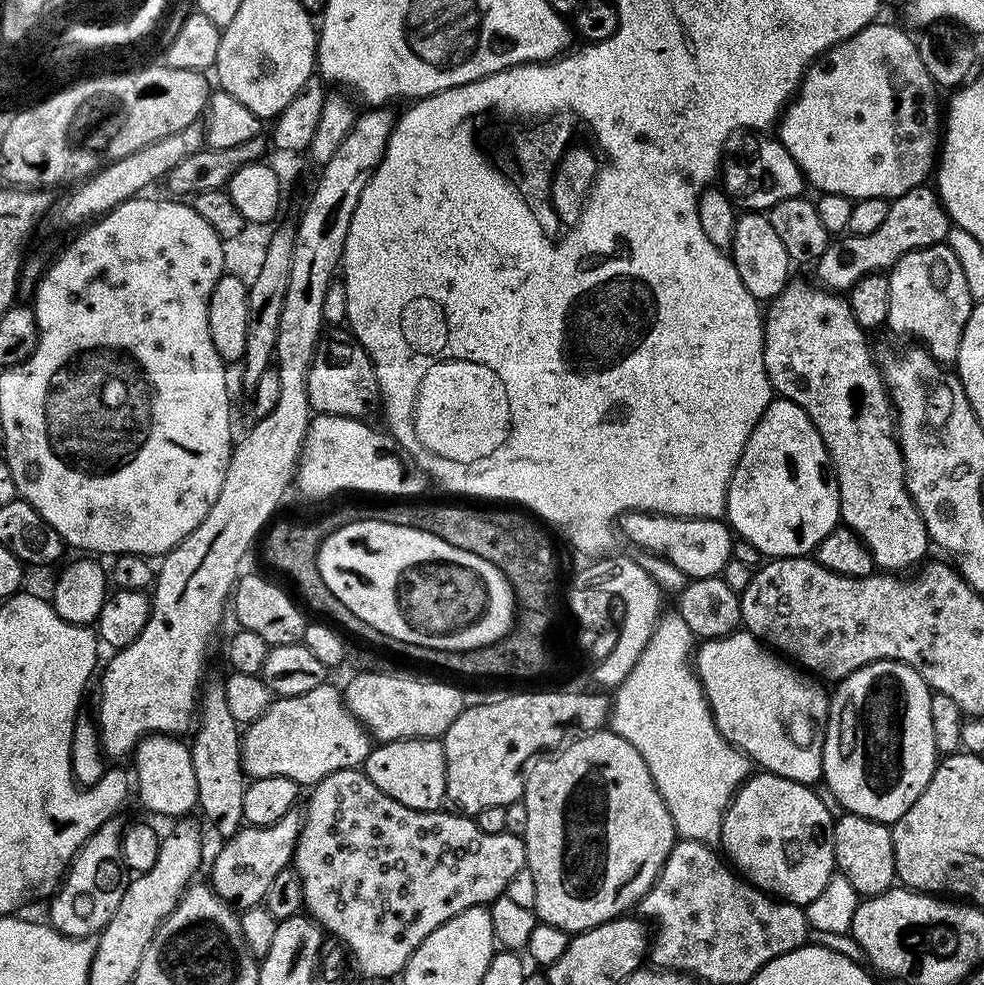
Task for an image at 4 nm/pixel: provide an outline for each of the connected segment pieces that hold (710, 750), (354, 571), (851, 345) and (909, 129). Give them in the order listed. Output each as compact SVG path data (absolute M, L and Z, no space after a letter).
M678 614L661 615L660 623L652 631L650 642L646 642L638 662L634 662L634 670L630 670L628 677L615 689L614 699L610 704L610 728L626 738L626 742L630 742L630 746L634 746L638 754L642 754L666 802L666 810L670 810L677 837L712 846L720 839L723 816L728 804L740 785L750 776L750 761L718 730L712 717L712 707L704 696L700 677L696 675L693 656L694 637L690 626L686 626L686 622Z
M359 520L341 524L341 528L333 527L325 536L324 541L320 543L320 549L316 552L316 570L322 578L322 582L326 586L330 586L330 594L334 594L334 598L338 598L338 602L344 603L346 610L358 614L358 618L362 618L362 622L370 623L382 634L386 634L398 642L410 642L418 646L446 650L447 652L489 647L512 632L517 622L518 605L516 606L516 603L518 603L518 597L512 591L512 586L502 574L502 570L498 570L498 566L486 562L486 558L478 558L478 554L458 550L458 546L450 546L450 542L442 542L442 538L429 532L414 530L410 526L394 526L390 522L378 522L377 520Z
M789 279L788 284L767 305L766 315L764 316L764 361L766 362L766 374L770 378L773 389L783 399L794 402L804 413L811 418L822 442L828 451L828 458L832 461L832 471L836 478L836 485L840 491L840 518L843 527L849 528L856 533L860 540L868 547L872 555L873 565L877 569L889 574L900 574L905 570L912 570L925 559L924 556L930 549L928 531L922 520L922 514L916 509L916 504L912 500L912 495L908 492L908 483L904 477L904 456L900 453L900 442L896 435L896 418L892 407L892 397L888 394L888 385L884 383L884 378L880 374L877 361L872 360L872 352L868 349L868 340L865 329L860 327L854 314L850 310L847 299L843 295L837 294L823 286L815 283L807 284L804 280Z
M873 22L867 24L858 34L854 34L849 40L844 40L841 44L835 44L828 49L819 60L814 60L808 71L804 73L804 79L800 81L800 91L792 97L787 108L784 109L779 121L778 139L782 146L798 162L798 166L804 171L804 179L809 185L812 184L817 189L817 193L842 194L850 198L853 202L862 198L882 198L886 201L893 201L897 196L906 194L910 190L921 187L924 180L933 175L934 165L938 160L938 141L942 136L942 108L936 105L936 92L938 85L932 81L930 74L926 74L926 66L922 62L919 43L912 40L896 24L880 24Z

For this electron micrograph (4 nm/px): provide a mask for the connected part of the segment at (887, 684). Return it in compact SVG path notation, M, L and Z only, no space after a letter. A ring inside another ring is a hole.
M879 660L854 670L835 685L828 706L828 725L822 750L823 783L838 798L845 813L876 820L889 826L896 823L926 790L938 763L934 726L930 722L932 692L919 674L897 660Z

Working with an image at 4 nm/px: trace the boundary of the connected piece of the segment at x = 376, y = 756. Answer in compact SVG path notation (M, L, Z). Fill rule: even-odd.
M417 738L377 743L364 760L362 771L368 775L370 782L374 782L374 786L378 786L378 790L382 790L382 794L390 794L394 802L402 802L402 806L410 810L438 812L445 803L446 754L439 739Z

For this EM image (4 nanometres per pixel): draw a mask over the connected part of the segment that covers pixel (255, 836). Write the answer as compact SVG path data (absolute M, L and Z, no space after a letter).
M293 810L282 814L276 824L269 828L241 827L240 831L223 841L220 853L212 860L212 889L237 909L257 907L263 901L270 882L278 878L283 868L292 864L292 855L304 825L303 815Z

